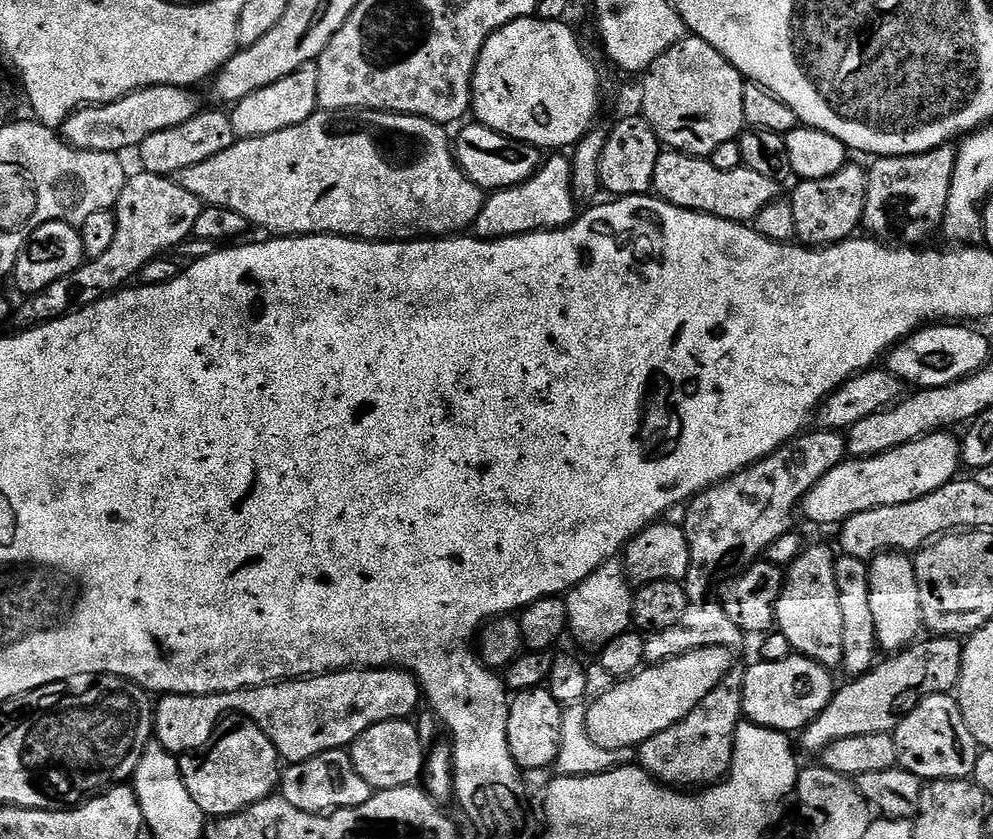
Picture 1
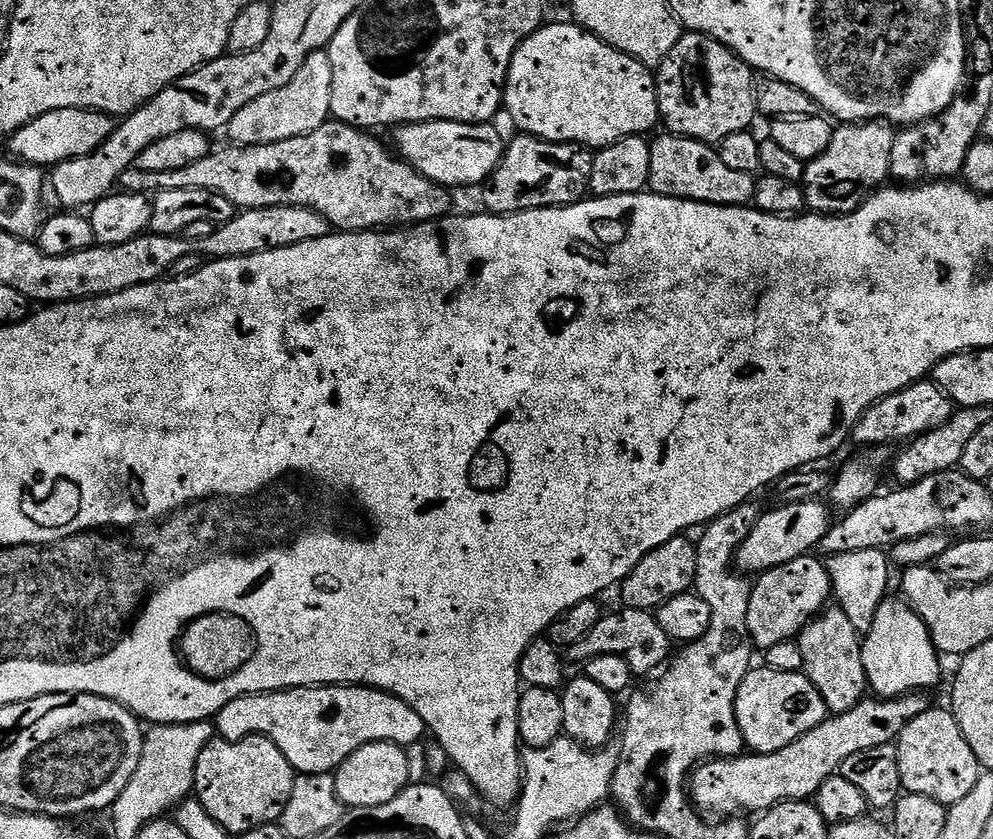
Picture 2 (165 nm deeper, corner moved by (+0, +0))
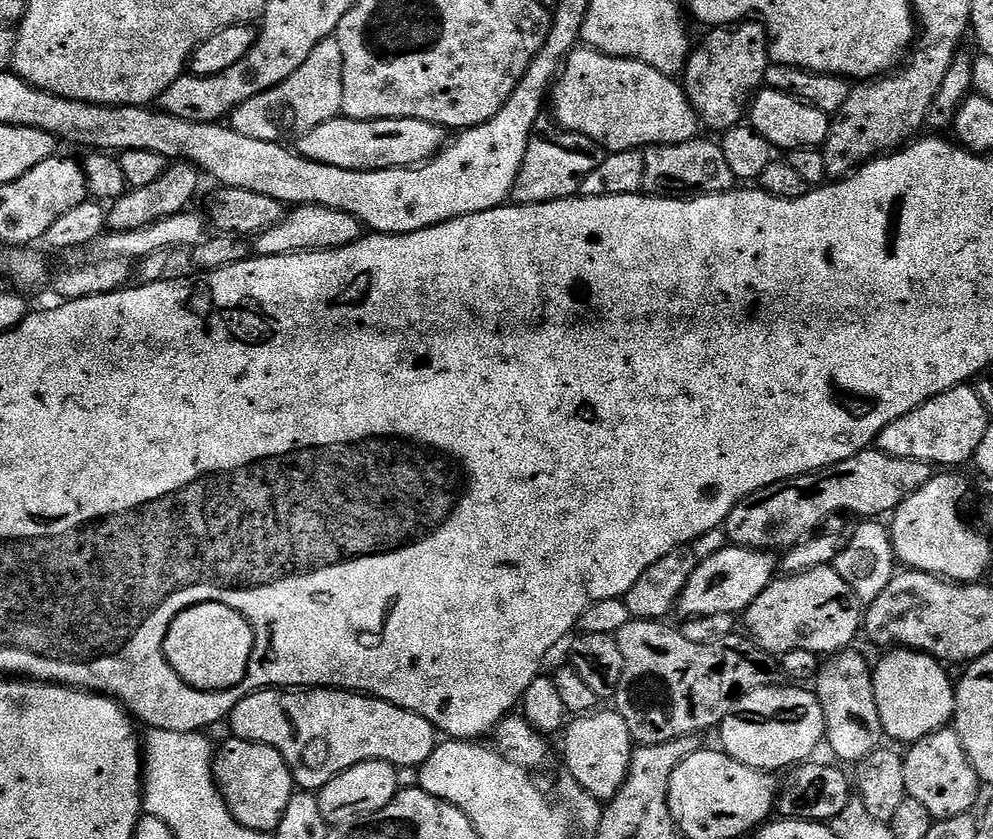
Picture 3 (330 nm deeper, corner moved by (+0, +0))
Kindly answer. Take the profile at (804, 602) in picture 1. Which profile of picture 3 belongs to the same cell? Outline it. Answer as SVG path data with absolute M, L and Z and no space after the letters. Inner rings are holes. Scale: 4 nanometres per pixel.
M845 650L827 657L820 665L814 691L822 706L827 747L832 747L838 759L845 760L840 762L855 766L862 758L866 758L866 754L881 747L885 734L882 718L878 714L878 702L874 698L872 668L856 650Z

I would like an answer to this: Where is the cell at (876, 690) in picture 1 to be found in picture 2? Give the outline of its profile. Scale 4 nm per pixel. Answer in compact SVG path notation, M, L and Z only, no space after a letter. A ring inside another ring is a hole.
M921 690L906 696L865 698L854 710L829 715L814 730L777 752L713 758L701 763L690 776L690 799L701 814L713 812L716 818L732 818L743 808L751 814L759 814L784 800L815 797L822 782L837 775L840 764L846 762L850 754L893 743L911 720L930 707L928 696L927 691Z

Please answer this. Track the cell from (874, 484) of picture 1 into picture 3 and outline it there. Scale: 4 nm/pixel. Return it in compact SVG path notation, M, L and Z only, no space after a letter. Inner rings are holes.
M727 546L713 557L699 561L678 601L678 612L681 612L681 617L743 614L754 602L754 598L758 598L758 594L762 594L762 590L766 590L766 586L777 575L778 560L772 556L775 555L759 548Z

